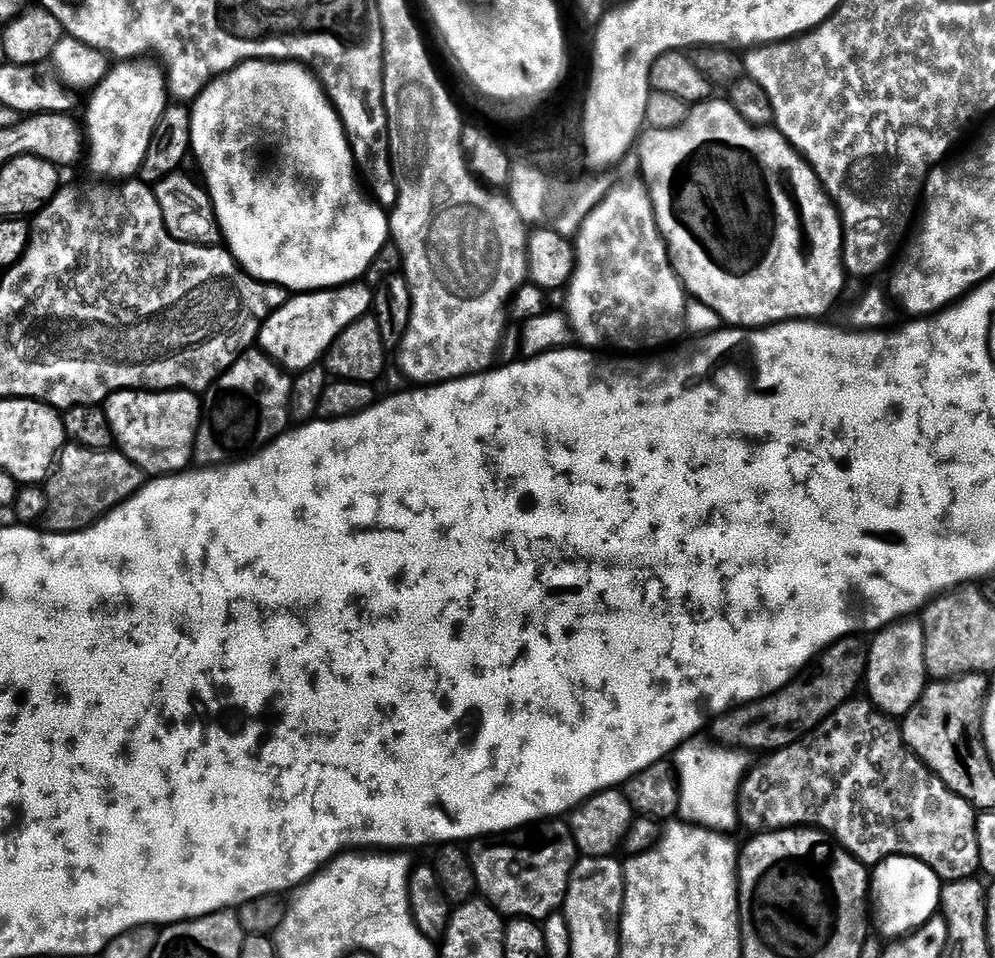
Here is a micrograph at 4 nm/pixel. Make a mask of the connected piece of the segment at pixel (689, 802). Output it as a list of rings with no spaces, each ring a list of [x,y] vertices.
[[[696,743],[682,744],[674,753],[674,767],[676,775],[680,777],[679,819],[698,828],[731,833],[731,828],[738,824],[738,797],[740,785],[750,767],[749,757],[735,748],[707,748],[704,744]]]

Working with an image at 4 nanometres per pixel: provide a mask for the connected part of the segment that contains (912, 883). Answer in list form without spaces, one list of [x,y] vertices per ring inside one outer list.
[[[891,856],[889,860],[884,860],[882,863],[875,865],[871,869],[870,872],[870,900],[874,905],[874,924],[880,927],[880,932],[885,936],[886,939],[890,940],[888,942],[896,942],[901,938],[909,937],[913,933],[919,931],[921,927],[923,927],[924,923],[932,916],[937,915],[941,911],[940,907],[940,890],[942,887],[942,881],[939,876],[936,875],[936,871],[934,871],[930,866],[926,866],[920,860],[915,860],[914,858],[910,858],[909,856]]]

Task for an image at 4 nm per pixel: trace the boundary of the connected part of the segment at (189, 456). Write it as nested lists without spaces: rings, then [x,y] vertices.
[[[129,390],[109,396],[103,409],[108,415],[115,447],[149,477],[155,478],[185,471],[193,463],[196,432],[202,423],[200,400],[197,393],[183,390]]]

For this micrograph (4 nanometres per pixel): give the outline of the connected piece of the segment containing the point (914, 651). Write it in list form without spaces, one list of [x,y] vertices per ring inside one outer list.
[[[903,618],[871,637],[868,649],[868,671],[866,673],[867,699],[887,716],[903,718],[922,698],[930,683],[926,670],[926,642],[924,626],[919,619]]]

